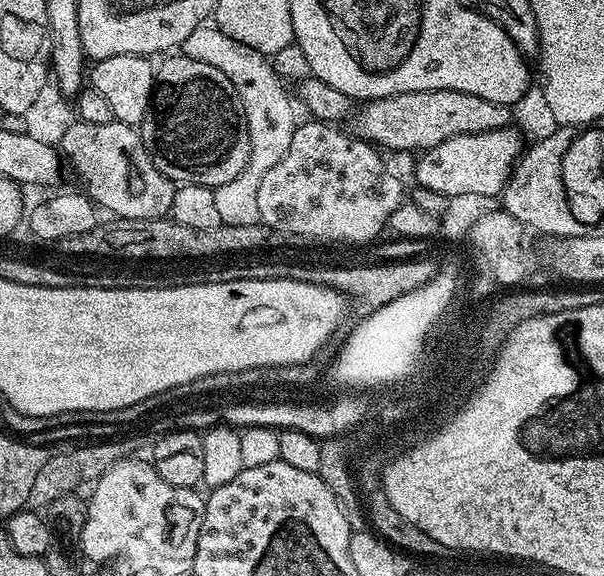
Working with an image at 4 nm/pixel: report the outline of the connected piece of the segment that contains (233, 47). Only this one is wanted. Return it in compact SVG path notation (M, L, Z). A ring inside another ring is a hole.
M205 24L192 30L182 43L180 52L183 56L216 66L235 87L236 94L240 97L245 120L248 122L249 162L236 178L215 189L216 207L223 224L248 226L259 223L257 191L260 190L260 183L265 174L287 154L298 125L288 94L271 65L273 63L266 56L234 38L229 38L215 25Z

